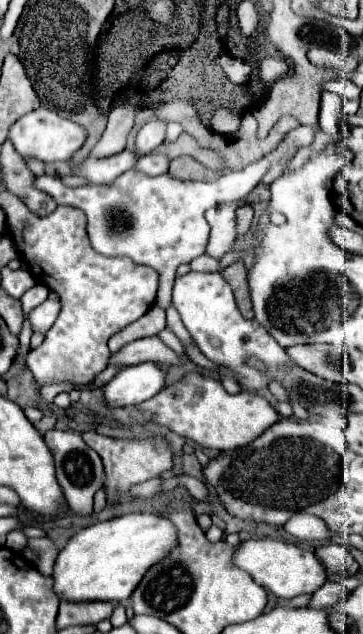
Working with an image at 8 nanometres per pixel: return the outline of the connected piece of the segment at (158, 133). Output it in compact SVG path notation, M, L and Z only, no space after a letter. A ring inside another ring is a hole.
M162 120L144 124L140 128L140 132L136 134L132 154L134 156L144 156L144 154L150 154L152 150L156 150L164 140L164 128L166 128L166 122L162 122Z

